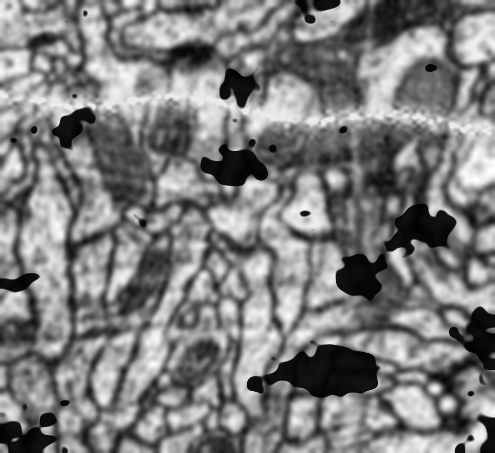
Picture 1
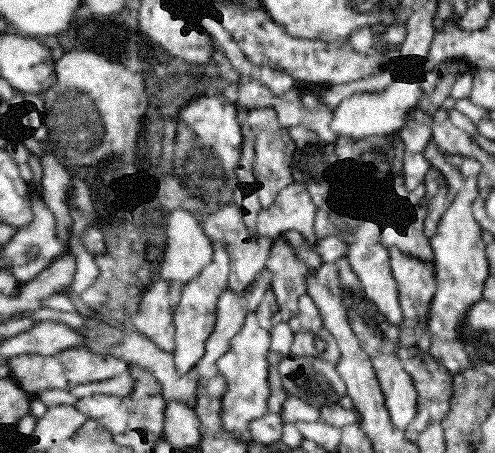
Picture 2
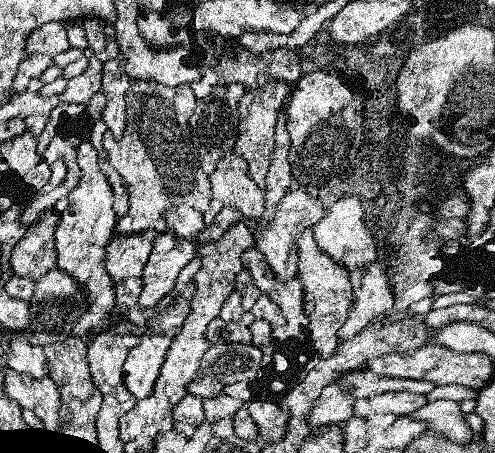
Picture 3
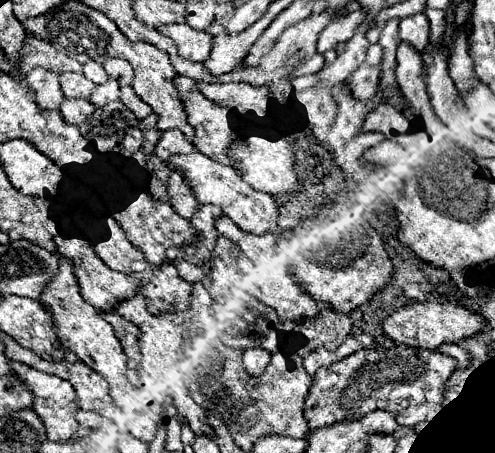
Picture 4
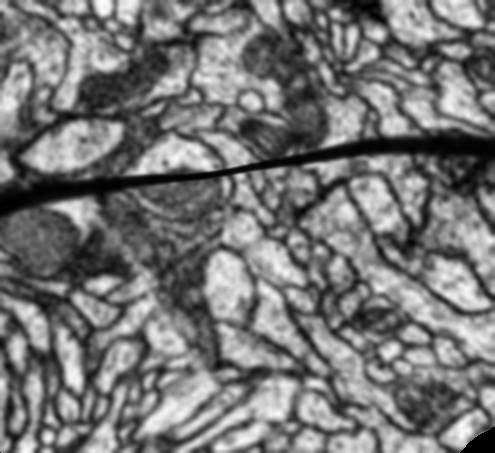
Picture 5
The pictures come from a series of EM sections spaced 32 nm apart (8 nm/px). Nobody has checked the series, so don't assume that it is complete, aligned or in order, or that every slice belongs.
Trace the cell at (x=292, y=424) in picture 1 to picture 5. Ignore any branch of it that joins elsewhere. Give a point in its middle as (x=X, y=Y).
(x=362, y=445)

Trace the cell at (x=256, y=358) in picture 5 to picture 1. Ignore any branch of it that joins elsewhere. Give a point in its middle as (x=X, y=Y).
(x=330, y=277)

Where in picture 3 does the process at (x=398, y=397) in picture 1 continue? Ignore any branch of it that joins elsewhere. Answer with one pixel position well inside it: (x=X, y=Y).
(x=442, y=416)

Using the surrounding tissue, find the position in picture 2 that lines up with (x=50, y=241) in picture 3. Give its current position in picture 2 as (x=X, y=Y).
(x=491, y=273)

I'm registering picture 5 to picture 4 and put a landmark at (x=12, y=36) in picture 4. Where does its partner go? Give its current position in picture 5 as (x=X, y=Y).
(x=488, y=394)

